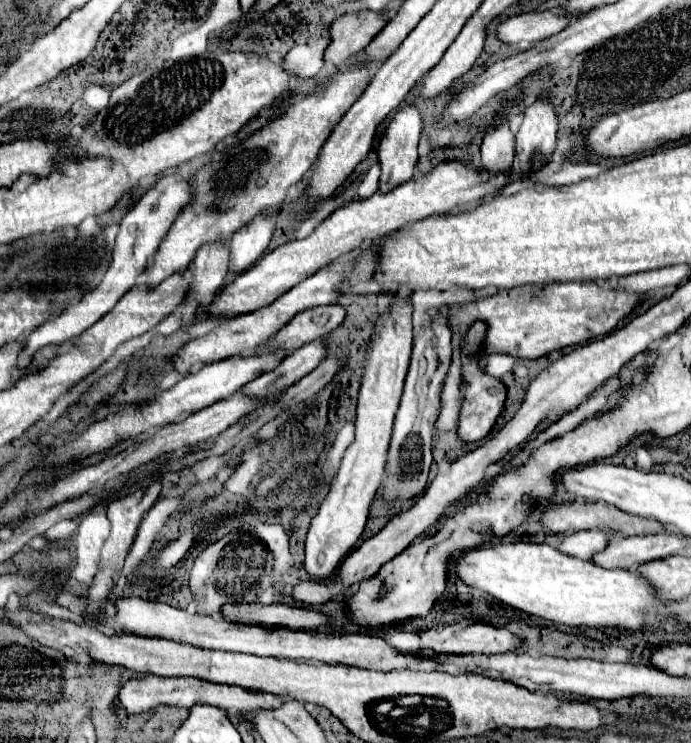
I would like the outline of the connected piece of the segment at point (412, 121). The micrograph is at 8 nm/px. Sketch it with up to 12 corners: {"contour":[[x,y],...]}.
{"contour":[[401,107],[379,141],[381,191],[413,177],[423,121]]}

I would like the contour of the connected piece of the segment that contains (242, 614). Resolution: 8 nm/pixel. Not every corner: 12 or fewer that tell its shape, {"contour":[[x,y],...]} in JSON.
{"contour":[[233,603],[223,619],[243,625],[317,629],[319,611],[291,605]]}

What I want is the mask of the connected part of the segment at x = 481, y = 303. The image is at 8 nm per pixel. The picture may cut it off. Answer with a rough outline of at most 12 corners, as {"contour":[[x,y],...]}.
{"contour":[[597,283],[445,305],[457,345],[539,359],[611,333],[641,295]]}

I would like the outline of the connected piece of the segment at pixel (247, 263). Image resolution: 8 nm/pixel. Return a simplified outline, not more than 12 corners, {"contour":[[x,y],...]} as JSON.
{"contour":[[253,219],[231,243],[231,269],[243,273],[267,249],[269,219]]}

